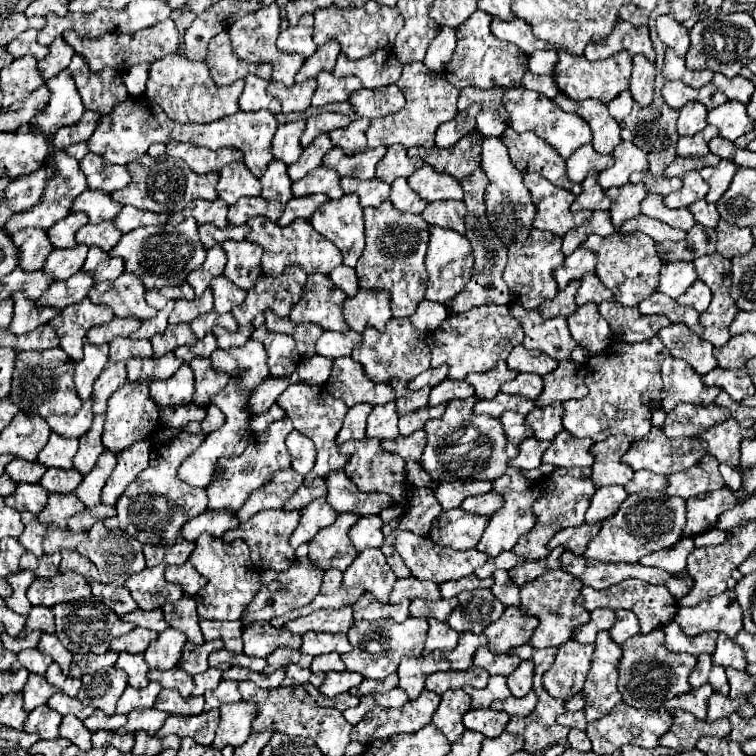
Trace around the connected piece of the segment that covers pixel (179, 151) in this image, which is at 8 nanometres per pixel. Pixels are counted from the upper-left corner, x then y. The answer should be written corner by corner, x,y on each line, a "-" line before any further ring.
168,142
166,144
166,154
174,158
186,160
186,164
196,172
220,172
222,166
242,160
242,152
238,148
220,148
220,150
210,150
202,146
194,146
190,142

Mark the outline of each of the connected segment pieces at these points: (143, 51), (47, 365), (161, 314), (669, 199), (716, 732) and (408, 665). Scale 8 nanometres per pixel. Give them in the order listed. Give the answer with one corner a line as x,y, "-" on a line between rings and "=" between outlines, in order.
166,18
164,22
158,22
150,28
144,28
144,30
138,30
138,32
130,32
130,34
106,34
98,40
86,40
86,38
80,38
78,34
74,34
74,30
66,30
64,34
66,42
70,42
74,46
74,50
78,54
82,54
90,66
90,70
98,72
102,70
104,66
114,66
116,70
122,68
128,70
130,66
134,64
142,64
142,62
154,62
158,58
164,58
166,54
172,54
178,50
178,30
174,26
174,20
172,18
=
62,348
52,350
32,350
32,352
20,352
16,358
14,368
14,380
10,398
20,406
20,410
30,410
30,414
76,414
82,406
82,400
78,398
74,390
74,364
70,356
=
170,300
162,310
158,310
158,314
156,314
154,318
144,320
142,326
132,334
132,338
134,338
134,340
138,340
138,338
148,338
148,340
150,340
156,332
166,330
166,326
168,326
168,316
170,316
170,312
172,312
172,306
174,306
174,300
=
690,170
682,180
684,180
684,186
678,192
672,192
664,198
666,206
684,208
708,194
708,182
700,176
698,170
=
678,708
672,712
670,730
662,738
658,738
658,744
674,748
676,752
688,752
696,746
696,742
702,736
724,738
726,734
730,734
730,730
732,730
732,722
728,718
708,722
708,720
698,720
692,714
688,714
686,710
=
434,650
430,656
406,656
400,660
398,666
398,678
400,678
400,688
408,694
410,700
418,698
418,694
424,690
424,682
430,674
448,670
450,662
444,658
442,652

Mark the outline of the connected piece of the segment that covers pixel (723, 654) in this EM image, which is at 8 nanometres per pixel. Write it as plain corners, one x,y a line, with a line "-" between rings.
720,634
718,636
718,644
716,644
716,652
712,654
714,658
714,664
718,666
732,666
736,670
744,670
746,668
746,658
742,654
742,648
732,642
726,634

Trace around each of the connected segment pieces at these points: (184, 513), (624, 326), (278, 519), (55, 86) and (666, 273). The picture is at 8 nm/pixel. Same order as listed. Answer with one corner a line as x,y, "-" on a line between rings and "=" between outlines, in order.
182,432
174,436
170,442
160,444
150,454
150,466
138,474
138,478
126,488
126,492
116,502
116,520
122,530
132,534
132,538
138,538
144,544
156,544
156,546
170,546
170,542
176,542
178,530
194,516
198,516
202,510
206,510
208,498
206,488
196,488
184,484
176,472
186,456
190,456
200,442
204,442
206,434
188,434
=
616,300
602,302
598,310
612,326
616,338
622,342
642,342
656,336
660,328
672,324
666,316
644,316
638,312
638,308
622,306
=
262,510
256,516
252,516
248,522
240,524
234,530
228,530
222,538
224,540
234,540
234,538
242,538
252,554
252,562
254,566
260,568
270,568
270,570
288,570
292,560
296,560
294,556
294,548
290,546
290,534
296,530
300,522
300,510
=
68,68
62,70
56,78
50,78
46,86
50,88
50,100
46,108
34,118
34,122
38,122
42,130
50,130
50,134
54,134
58,128
78,122
84,114
84,104
80,100
80,94
76,92
=
668,262
662,266
658,290
670,298
678,298
698,280
694,262

